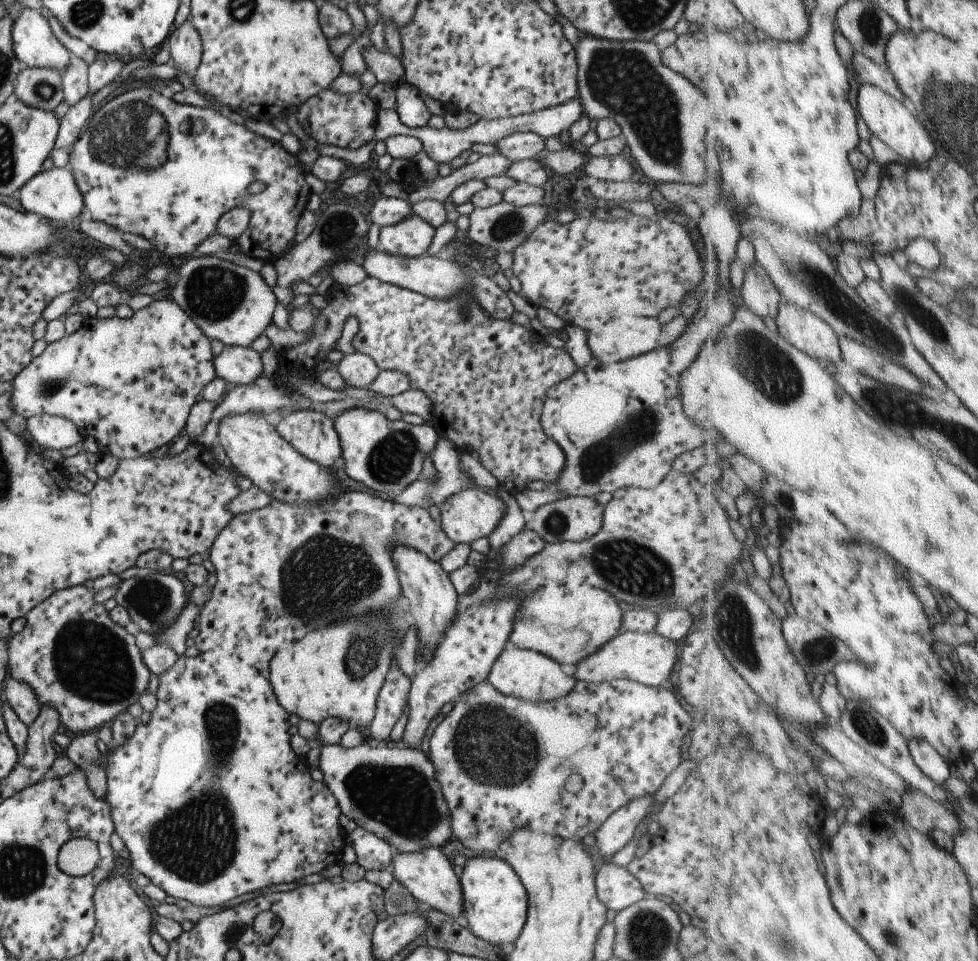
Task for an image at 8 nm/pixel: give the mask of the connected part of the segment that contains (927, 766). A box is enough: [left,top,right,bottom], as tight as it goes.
[909,738,952,785]

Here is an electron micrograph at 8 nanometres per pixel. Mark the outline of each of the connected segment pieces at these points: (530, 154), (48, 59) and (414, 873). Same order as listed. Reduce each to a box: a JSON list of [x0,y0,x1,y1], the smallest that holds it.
[[494,132,545,161],[11,4,70,70],[389,846,463,921]]

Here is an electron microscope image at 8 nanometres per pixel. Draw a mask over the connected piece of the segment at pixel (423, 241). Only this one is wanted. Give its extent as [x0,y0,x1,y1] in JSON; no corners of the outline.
[378,213,435,259]

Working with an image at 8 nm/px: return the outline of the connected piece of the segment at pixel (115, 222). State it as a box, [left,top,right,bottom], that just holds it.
[69,88,312,262]

